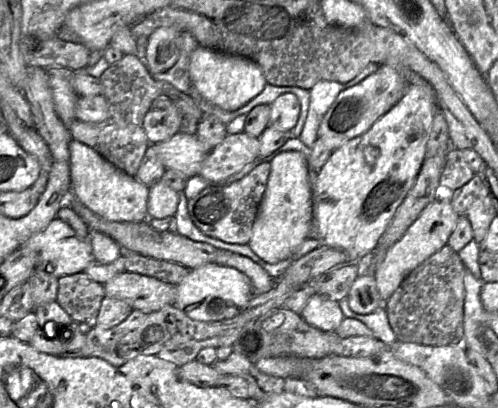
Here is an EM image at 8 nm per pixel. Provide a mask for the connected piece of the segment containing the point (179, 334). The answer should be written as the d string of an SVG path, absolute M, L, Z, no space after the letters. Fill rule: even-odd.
M166 305L152 312L133 310L123 322L112 328L89 328L86 331L82 356L102 358L113 366L121 366L139 355L155 355L179 367L194 360L203 348L233 346L249 323L243 318L243 314L238 314L221 321L197 321L189 318L174 305Z

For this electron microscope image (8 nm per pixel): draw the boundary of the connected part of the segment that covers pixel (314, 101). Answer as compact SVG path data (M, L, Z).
M367 64L352 80L347 83L335 81L319 81L311 89L308 115L304 123L299 139L309 148L317 140L317 132L321 120L338 94L360 83L369 75L377 71L381 64Z

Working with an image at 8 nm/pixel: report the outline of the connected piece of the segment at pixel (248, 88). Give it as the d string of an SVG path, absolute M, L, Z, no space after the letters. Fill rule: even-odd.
M201 45L191 53L189 73L196 92L207 102L225 111L239 109L257 96L267 84L261 68L253 60Z

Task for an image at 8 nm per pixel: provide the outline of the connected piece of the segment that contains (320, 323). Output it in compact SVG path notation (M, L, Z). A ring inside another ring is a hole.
M315 293L306 303L300 316L307 324L323 332L334 332L344 319L338 301Z

